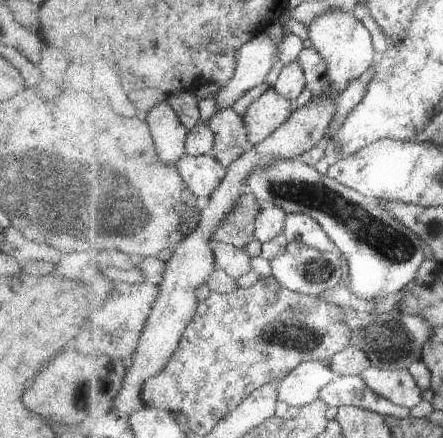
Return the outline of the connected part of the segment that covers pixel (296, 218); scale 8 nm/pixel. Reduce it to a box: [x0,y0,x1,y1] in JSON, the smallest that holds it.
[285,213,338,252]

